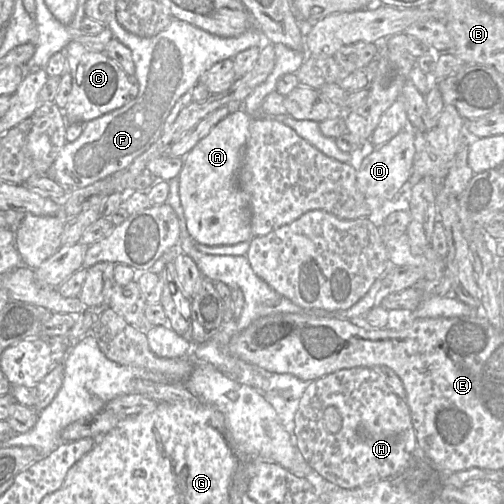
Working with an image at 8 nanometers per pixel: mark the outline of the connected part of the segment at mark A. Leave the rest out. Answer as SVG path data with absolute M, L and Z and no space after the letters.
M243 109L229 113L183 157L178 175L179 198L187 232L200 244L234 245L254 237L247 198L237 180L252 118Z

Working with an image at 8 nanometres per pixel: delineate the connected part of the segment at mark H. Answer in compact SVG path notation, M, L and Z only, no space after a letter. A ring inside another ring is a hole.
M371 367L341 369L311 381L295 414L294 433L296 444L307 463L326 480L346 489L398 476L408 468L419 448L407 401L398 396ZM329 406L336 407L342 417L342 427L336 433L331 433L325 425L325 410Z

